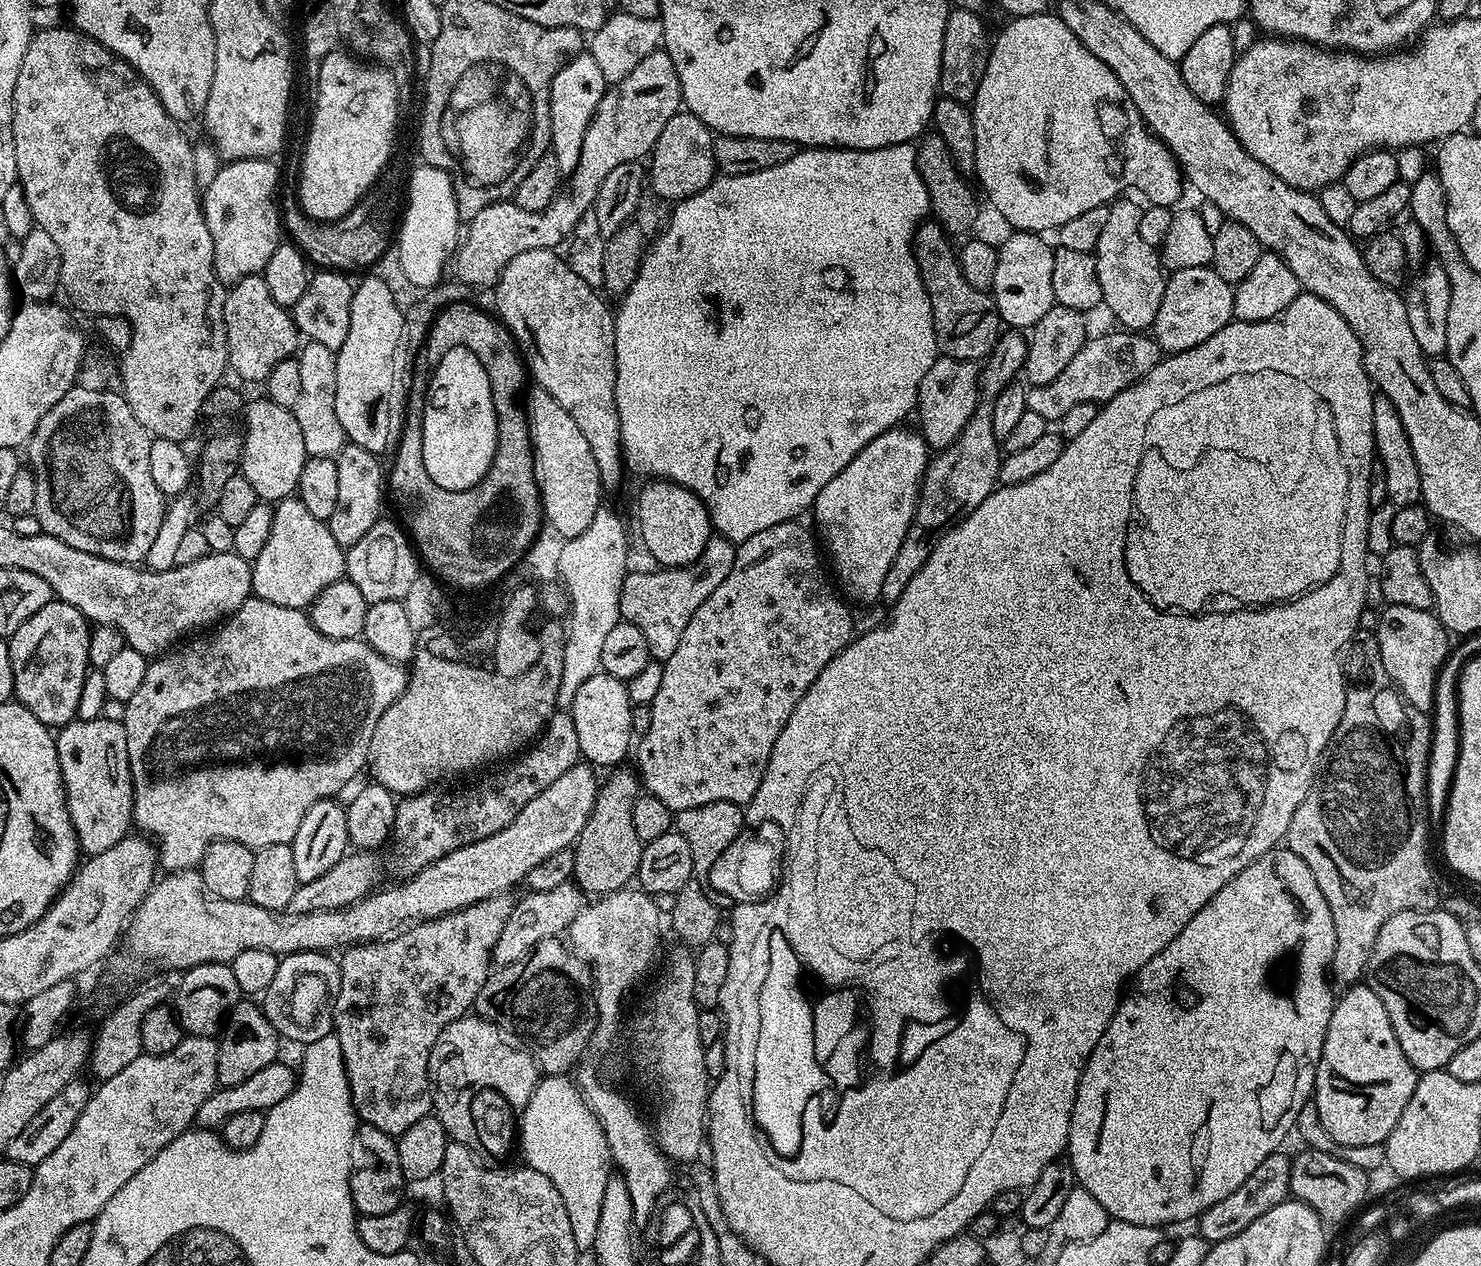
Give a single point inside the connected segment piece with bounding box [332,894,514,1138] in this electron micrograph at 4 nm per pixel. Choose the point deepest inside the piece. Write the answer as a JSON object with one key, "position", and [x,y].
{"position":[396,995]}

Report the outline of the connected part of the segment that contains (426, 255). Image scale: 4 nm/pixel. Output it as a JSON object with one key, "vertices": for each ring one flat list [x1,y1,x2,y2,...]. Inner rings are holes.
{"vertices":[[421,163,408,180,408,209,404,221,398,224,398,239,394,252,400,255,400,272,420,290,441,283,444,263,453,259,462,236,462,221,458,214,456,195,450,174,446,170],[400,236,400,241,399,240]]}

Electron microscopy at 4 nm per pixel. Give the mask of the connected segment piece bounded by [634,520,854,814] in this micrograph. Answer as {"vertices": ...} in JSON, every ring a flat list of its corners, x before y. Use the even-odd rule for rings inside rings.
{"vertices":[[787,520,778,526,770,526,770,530,761,530,758,534,743,540,736,549,734,570,730,570,726,582,722,582,722,586,718,586,718,590,714,590,714,594,710,594,710,598,706,598,706,602,702,602,702,606,694,610,694,618,690,618,686,630,682,630,682,638,678,638,674,654,670,654,670,658,663,661,662,687,658,689,658,694,654,694,651,703,653,721,649,732,639,737,638,747,635,749,637,752,634,768,639,775,643,791,649,796,658,798,658,802,665,804,674,814,690,810,694,806,706,806,710,802,734,802,747,806,758,792,767,763,770,762,771,751,790,714,794,713,799,700,822,670,825,670,828,663,854,639,852,616,847,608,849,605,842,599,833,581,831,579,828,581,824,577,824,568,820,565,822,552,813,529,809,528,803,528,796,520]]}

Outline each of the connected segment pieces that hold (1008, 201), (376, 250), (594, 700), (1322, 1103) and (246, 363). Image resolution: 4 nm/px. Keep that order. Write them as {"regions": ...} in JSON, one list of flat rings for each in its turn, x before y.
{"regions":[[[1045,10,1033,16,1009,19,1007,21,1009,24,997,36,995,33,992,40,992,53,986,62,986,74,982,74,982,86,978,86,978,94,970,105,974,118,974,154,976,155,974,176,975,179,980,179,979,187,982,192,984,187,989,202,1000,211,1000,216,1009,224,1009,229,1037,234,1055,233,1062,226,1066,226,1066,222,1078,218,1078,214,1086,214,1086,210,1094,210,1094,206,1111,205,1117,197,1127,193,1124,192,1127,188,1137,188,1145,196,1148,204,1157,204,1163,208,1176,206,1180,200,1180,191,1186,188,1186,184,1174,154,1148,129,1142,114,1138,114,1138,106,1130,102,1130,94,1126,94,1114,70,1110,70,1106,62,1094,58,1094,54,1090,54,1090,50,1086,50,1086,46,1078,42,1074,30,1070,30,1070,26,1062,22,1059,14,1052,13,1051,16,1050,13,1051,11]],[[369,191,359,204,337,220,313,220,304,213,295,195,288,196,282,200,283,231,292,235,289,236,291,243,295,244,317,269,352,274,355,268,368,268,375,260,383,258,387,248,389,251,390,241,394,236,392,215,396,212,396,196,392,192,376,191]],[[601,670,586,678,586,682,582,682,582,687,578,690,570,711,574,718,574,726,578,730,581,757,589,765,601,764,604,770,608,770,625,763,624,755,627,754,628,747,630,752,634,744,632,707,633,702,628,696,628,685,625,681]],[[1367,983,1343,989,1344,997,1332,1005,1330,1022,1316,1067,1314,1103,1322,1126,1342,1146,1384,1144,1390,1130,1398,1126,1418,1079,1416,1067,1402,1054,1394,1026,1382,1006,1382,998]],[[263,275,247,276,227,289,224,298,224,321,228,343,228,368,236,371,244,380,267,381,270,370,278,362,297,355,302,337,296,331,289,309,278,306,270,298,270,286]]]}

